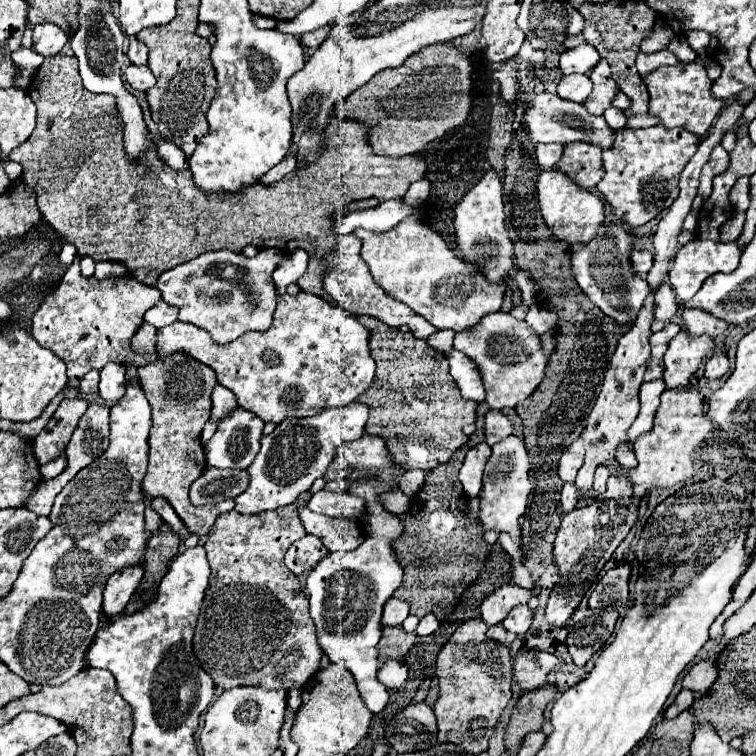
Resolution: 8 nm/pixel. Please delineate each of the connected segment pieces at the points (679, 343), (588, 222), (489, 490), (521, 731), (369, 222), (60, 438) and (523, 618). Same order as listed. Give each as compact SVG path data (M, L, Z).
M679 333L671 339L669 349L663 357L665 373L663 381L667 389L687 385L691 375L697 371L699 363L711 357L713 339L711 337L689 337L689 333Z
M549 169L539 175L537 199L547 227L557 239L567 243L589 243L597 235L597 227L605 221L601 199L579 187L569 175L559 169Z
M509 435L491 447L491 457L485 463L483 487L479 493L481 523L485 525L485 529L497 529L501 533L509 533L511 537L519 535L519 531L521 531L519 517L525 513L527 499L531 493L529 471L531 471L531 455L521 437Z
M545 685L533 691L525 691L523 697L517 701L515 711L511 715L507 733L505 733L505 745L511 755L515 755L523 743L523 737L531 731L539 731L545 721L545 707L555 701L559 695L559 689L555 685Z
M390 199L373 207L373 209L361 209L347 213L341 221L337 221L331 229L335 235L347 235L357 227L365 227L369 231L385 232L403 221L407 215L411 215L413 207L403 203L402 200Z
M81 397L61 401L59 409L53 413L45 429L33 439L33 453L39 465L47 465L65 453L69 437L77 427L81 413L85 413L85 403L87 401Z
M523 603L513 607L501 625L511 633L523 635L531 627L531 623L533 623L533 611L527 607L527 603Z

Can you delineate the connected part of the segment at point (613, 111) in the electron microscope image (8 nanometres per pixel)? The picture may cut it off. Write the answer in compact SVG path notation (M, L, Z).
M609 107L603 115L605 115L605 119L607 119L609 127L611 127L611 129L615 129L615 131L623 129L623 127L625 127L625 123L627 123L625 113L623 113L621 109L617 109L617 107Z

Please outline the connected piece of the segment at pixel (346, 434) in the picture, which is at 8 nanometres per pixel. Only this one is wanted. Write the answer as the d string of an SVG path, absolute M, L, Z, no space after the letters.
M355 401L355 403L349 403L349 405L339 407L339 409L333 409L333 407L323 409L321 413L317 413L313 417L301 417L301 419L287 417L287 419L283 419L275 427L273 433L261 437L261 451L247 469L249 487L235 499L235 503L237 503L235 509L239 513L253 515L253 513L261 513L265 509L277 509L277 507L293 503L301 495L301 491L307 491L317 477L325 475L327 465L333 461L333 457L337 455L337 449L345 441L355 441L355 439L359 439L363 435L363 429L365 429L365 423L367 423L367 411L369 411L367 405Z

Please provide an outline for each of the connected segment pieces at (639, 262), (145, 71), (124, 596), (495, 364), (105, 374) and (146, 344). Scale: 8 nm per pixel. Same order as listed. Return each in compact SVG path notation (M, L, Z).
M633 249L633 253L631 253L631 265L633 265L635 273L647 275L651 263L653 263L653 253L649 253L649 251L635 251Z
M129 65L125 71L125 81L135 89L135 91L147 91L155 85L155 75L147 65Z
M135 563L133 567L123 567L109 577L105 591L103 591L103 611L107 613L109 619L125 609L133 591L143 579L143 573L145 573L143 565Z
M497 311L485 315L479 325L455 333L453 345L477 365L487 393L485 401L491 409L515 407L535 391L545 375L543 371L547 361L541 353L541 345L537 345L537 333L533 333L525 321L519 321L509 313Z
M107 363L101 369L99 393L107 401L107 405L115 405L125 393L125 367L121 363Z
M143 323L131 341L131 349L137 355L157 355L157 329L149 323Z

